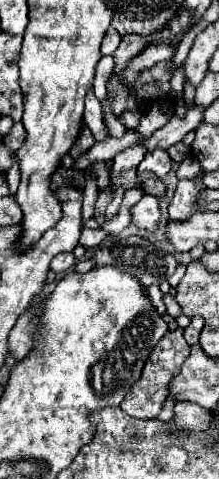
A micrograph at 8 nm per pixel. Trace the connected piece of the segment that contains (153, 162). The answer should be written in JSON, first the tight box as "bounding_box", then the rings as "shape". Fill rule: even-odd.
{"bounding_box":[138,149,172,177],"shape":[[[156,149],[156,151],[148,151],[146,157],[142,159],[142,163],[138,165],[138,173],[154,173],[156,177],[164,177],[172,167],[172,159],[168,157],[166,151]]]}

